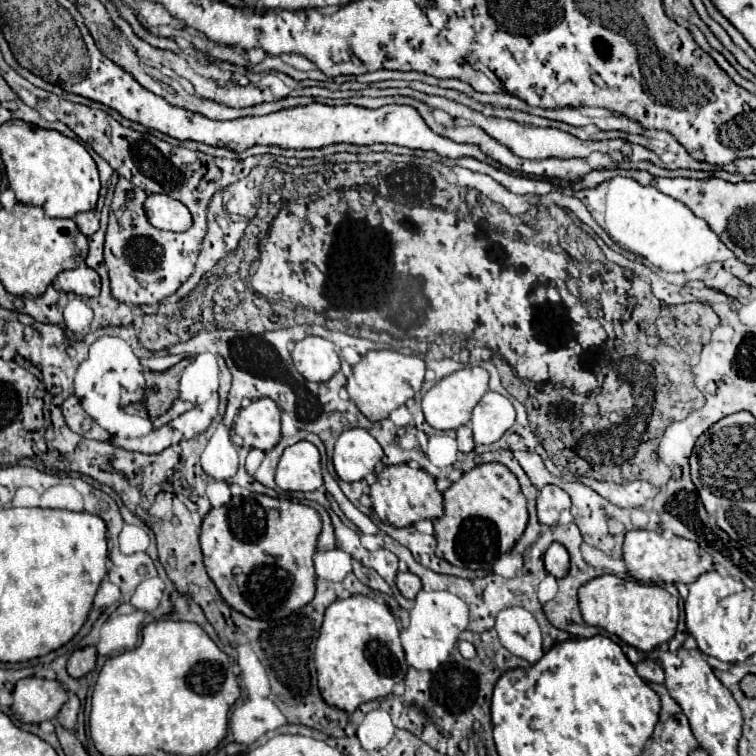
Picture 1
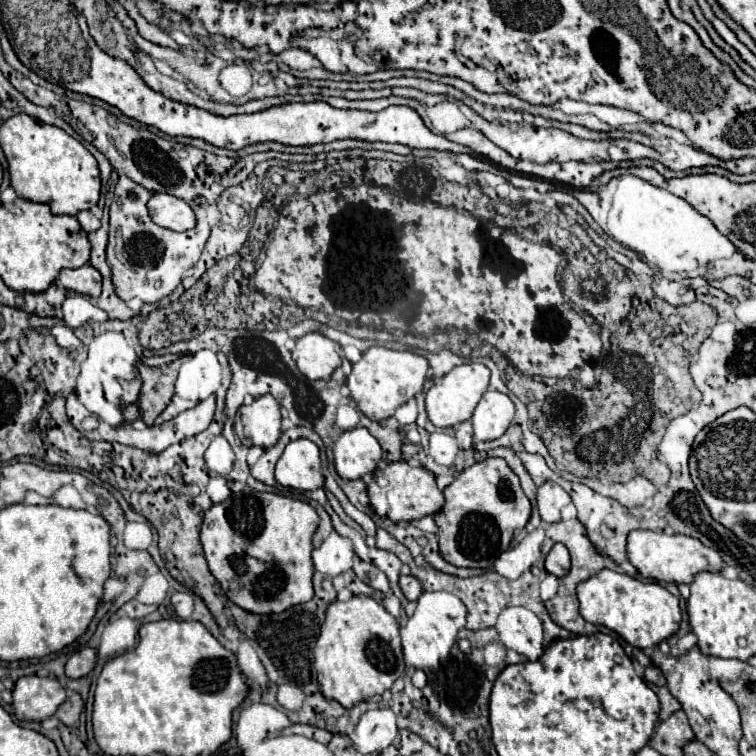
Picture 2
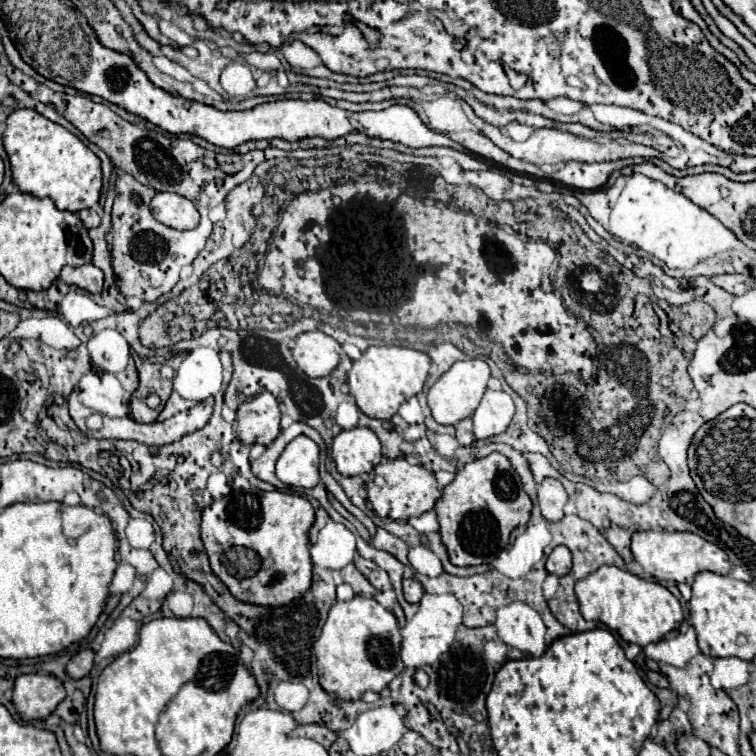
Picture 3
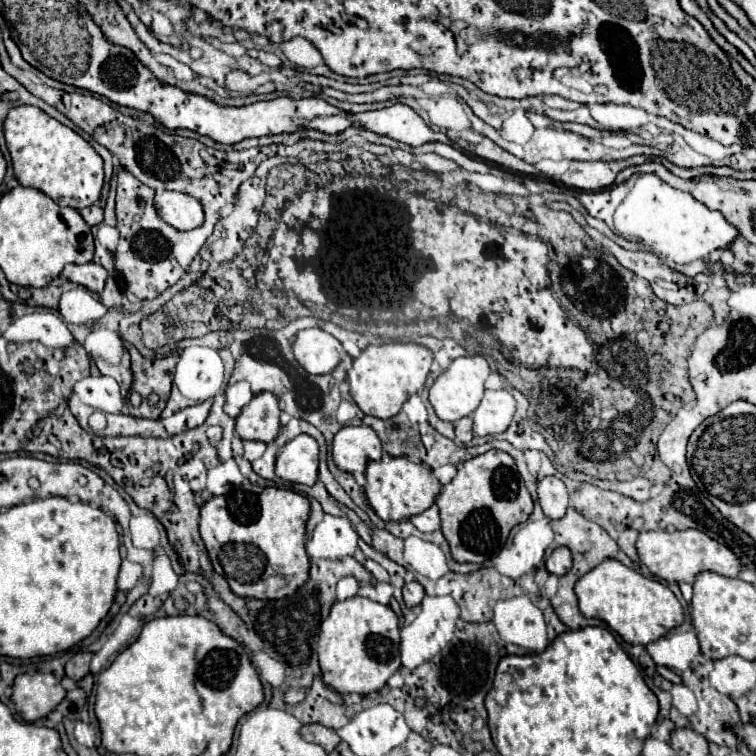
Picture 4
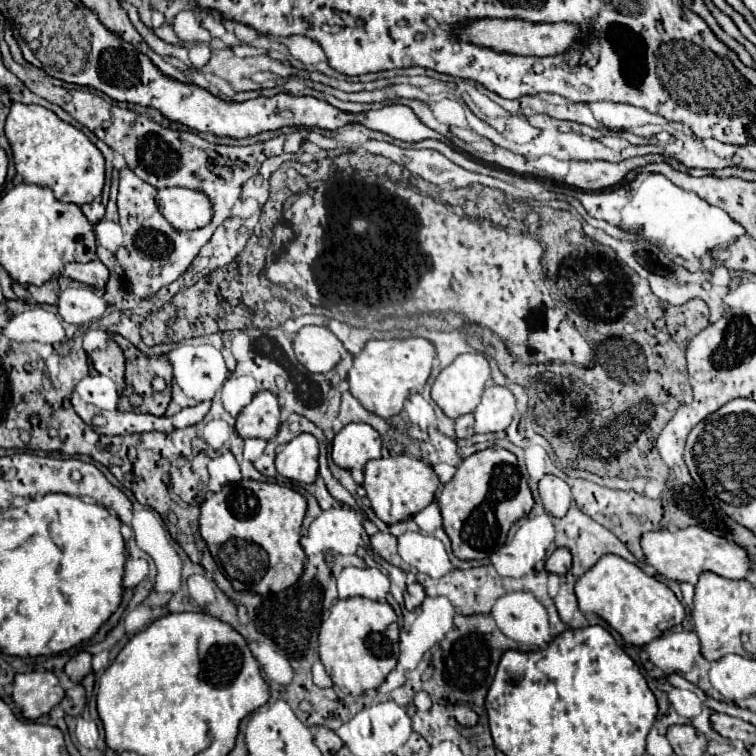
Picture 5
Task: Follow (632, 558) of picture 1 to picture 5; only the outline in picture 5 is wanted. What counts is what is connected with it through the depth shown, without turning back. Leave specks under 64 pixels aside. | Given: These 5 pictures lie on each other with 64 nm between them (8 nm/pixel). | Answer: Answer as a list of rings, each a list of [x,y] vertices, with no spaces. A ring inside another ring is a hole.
[[[688,526],[676,532],[668,532],[668,530],[646,532],[642,536],[642,550],[650,566],[654,566],[668,580],[676,580],[676,582],[696,584],[702,572],[714,572],[730,580],[742,580],[748,576],[752,568],[750,556],[744,546],[726,540],[724,536],[714,536],[712,532],[700,526]]]

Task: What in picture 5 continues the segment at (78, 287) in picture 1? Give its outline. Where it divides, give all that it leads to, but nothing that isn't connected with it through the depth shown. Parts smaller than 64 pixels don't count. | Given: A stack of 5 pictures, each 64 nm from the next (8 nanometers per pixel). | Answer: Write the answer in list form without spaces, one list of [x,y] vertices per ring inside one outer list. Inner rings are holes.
[[[90,260],[90,262],[84,262],[84,264],[82,262],[68,264],[64,268],[64,276],[102,290],[106,286],[106,282],[108,282],[110,272],[108,272],[108,268],[100,260]]]

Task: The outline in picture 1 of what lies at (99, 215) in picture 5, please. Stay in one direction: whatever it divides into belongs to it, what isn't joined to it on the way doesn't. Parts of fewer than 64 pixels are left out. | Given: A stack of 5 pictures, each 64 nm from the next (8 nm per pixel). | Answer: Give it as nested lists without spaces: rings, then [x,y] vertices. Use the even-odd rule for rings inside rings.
[[[80,212],[80,214],[76,214],[76,216],[74,216],[74,222],[78,224],[80,232],[84,232],[86,236],[94,234],[94,232],[100,228],[98,218],[94,216],[94,212]]]

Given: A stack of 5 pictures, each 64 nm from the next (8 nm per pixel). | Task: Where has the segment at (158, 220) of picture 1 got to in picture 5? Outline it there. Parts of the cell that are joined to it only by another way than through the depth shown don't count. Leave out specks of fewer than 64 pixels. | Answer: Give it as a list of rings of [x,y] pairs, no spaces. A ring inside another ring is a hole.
[[[162,188],[158,190],[156,204],[162,216],[176,228],[176,230],[196,230],[204,228],[212,222],[214,210],[212,200],[192,188]]]

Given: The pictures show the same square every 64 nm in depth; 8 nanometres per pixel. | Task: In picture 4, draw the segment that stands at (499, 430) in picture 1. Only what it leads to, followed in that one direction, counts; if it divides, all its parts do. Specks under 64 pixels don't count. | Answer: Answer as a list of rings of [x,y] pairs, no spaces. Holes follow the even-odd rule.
[[[486,390],[480,406],[474,410],[474,434],[488,436],[504,432],[514,416],[516,400],[508,390]]]

